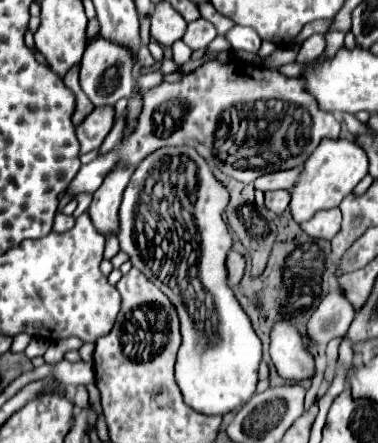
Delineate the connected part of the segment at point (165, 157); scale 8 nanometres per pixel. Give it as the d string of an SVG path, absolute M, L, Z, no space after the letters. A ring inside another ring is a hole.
M188 146L164 147L144 158L134 170L120 206L120 250L130 256L134 268L138 268L150 282L154 282L174 304L180 318L182 346L176 356L176 382L184 396L184 402L202 414L226 414L234 408L244 406L256 392L258 366L262 360L262 342L256 336L250 318L238 304L226 270L226 256L232 248L232 236L222 220L224 208L228 206L230 194L222 182L216 180L208 162ZM158 188L160 198L146 198L146 190Z

